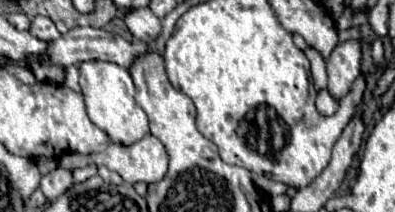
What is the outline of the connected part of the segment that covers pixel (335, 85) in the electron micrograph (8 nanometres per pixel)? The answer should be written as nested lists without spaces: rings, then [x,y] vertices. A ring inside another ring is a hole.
[[[357,41],[339,43],[329,59],[327,59],[327,73],[329,73],[329,93],[335,99],[341,99],[349,93],[351,85],[355,83],[361,69],[357,69],[357,59],[361,67],[361,45]]]

